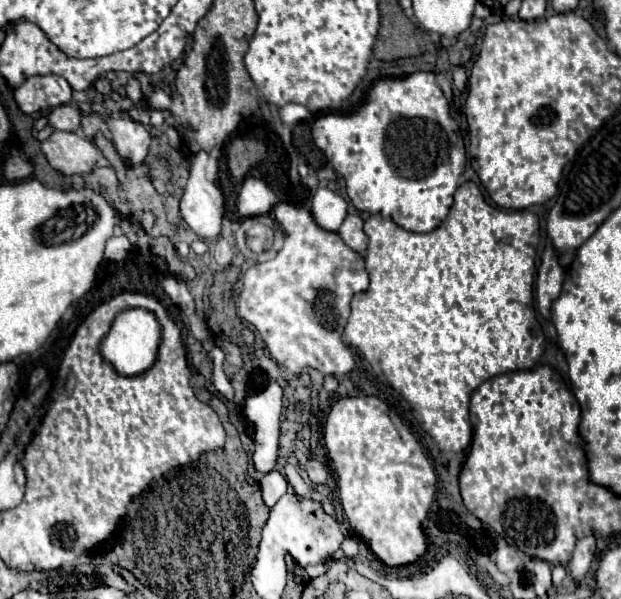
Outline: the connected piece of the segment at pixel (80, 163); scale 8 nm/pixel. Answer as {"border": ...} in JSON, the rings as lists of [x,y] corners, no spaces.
{"border":[[[58,130],[42,142],[42,152],[50,166],[64,176],[90,174],[102,154],[92,140],[80,136],[78,132]]]}

